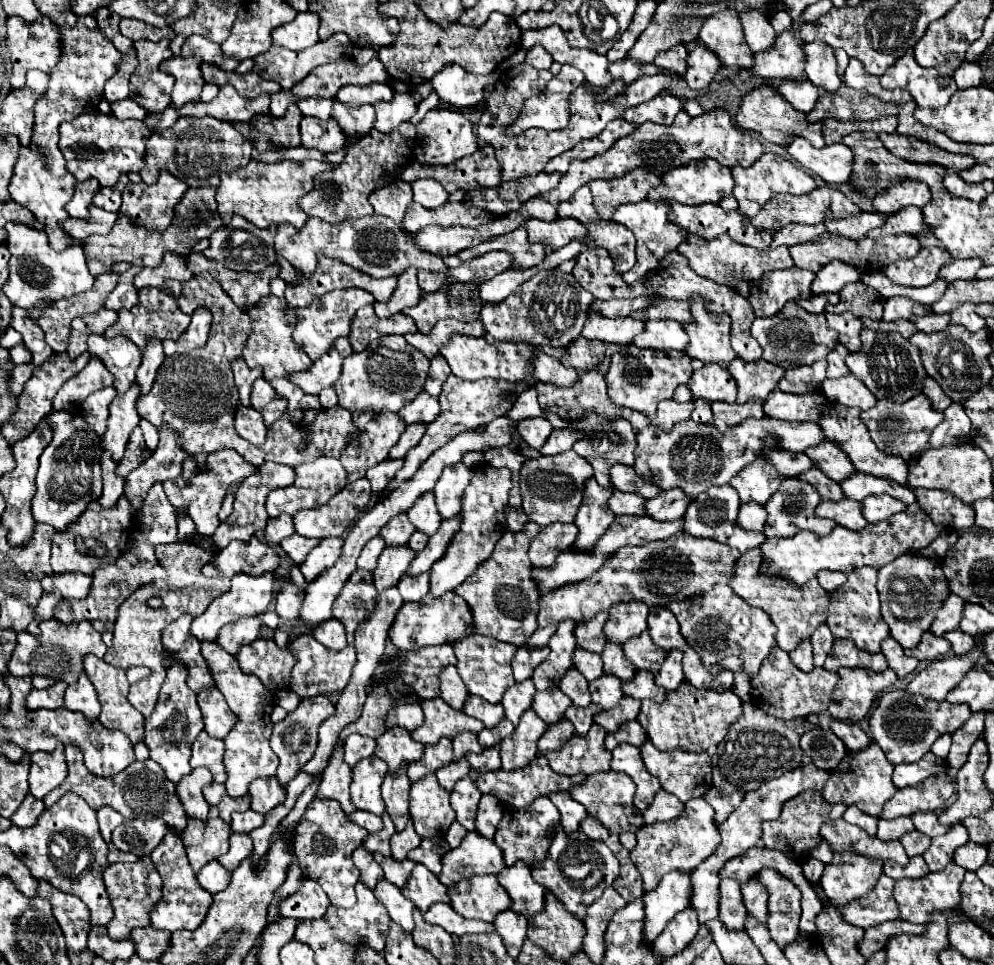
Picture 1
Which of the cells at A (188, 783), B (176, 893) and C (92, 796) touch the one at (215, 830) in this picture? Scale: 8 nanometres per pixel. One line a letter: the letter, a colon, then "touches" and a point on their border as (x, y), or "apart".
A: touches (201, 820)
B: touches (186, 853)
C: touches (186, 826)

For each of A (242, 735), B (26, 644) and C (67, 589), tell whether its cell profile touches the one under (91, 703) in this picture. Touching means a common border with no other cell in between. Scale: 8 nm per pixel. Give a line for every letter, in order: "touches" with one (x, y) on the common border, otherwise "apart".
A: apart
B: touches (77, 680)
C: apart

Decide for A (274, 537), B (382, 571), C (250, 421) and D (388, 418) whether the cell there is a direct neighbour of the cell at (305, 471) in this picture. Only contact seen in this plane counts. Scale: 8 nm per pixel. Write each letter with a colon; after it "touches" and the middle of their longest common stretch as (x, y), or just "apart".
A: touches (282, 514)
B: apart
C: apart
D: touches (343, 466)

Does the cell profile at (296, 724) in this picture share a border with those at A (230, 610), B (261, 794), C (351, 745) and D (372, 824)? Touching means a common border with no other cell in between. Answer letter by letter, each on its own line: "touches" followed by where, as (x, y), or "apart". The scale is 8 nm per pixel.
A: apart
B: touches (279, 782)
C: apart
D: apart

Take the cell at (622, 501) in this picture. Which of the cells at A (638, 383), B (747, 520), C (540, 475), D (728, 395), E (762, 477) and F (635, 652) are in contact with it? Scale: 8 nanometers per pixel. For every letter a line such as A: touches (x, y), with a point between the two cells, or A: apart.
A: apart
B: apart
C: apart
D: apart
E: apart
F: apart

